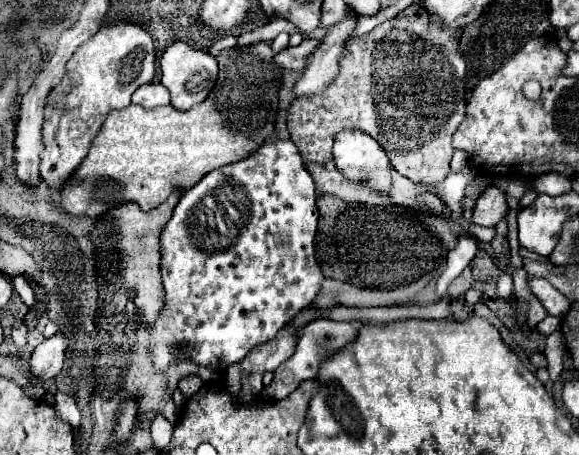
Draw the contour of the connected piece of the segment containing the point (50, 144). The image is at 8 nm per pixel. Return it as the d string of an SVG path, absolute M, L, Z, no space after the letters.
M125 20L111 26L103 26L99 34L87 40L67 62L67 72L63 80L51 90L45 100L45 122L43 122L43 152L41 152L41 176L53 188L59 190L61 184L71 176L71 172L81 164L89 152L89 144L101 128L109 110L127 108L132 103L157 108L169 104L169 90L163 84L149 84L155 76L155 42L151 34L137 22Z

